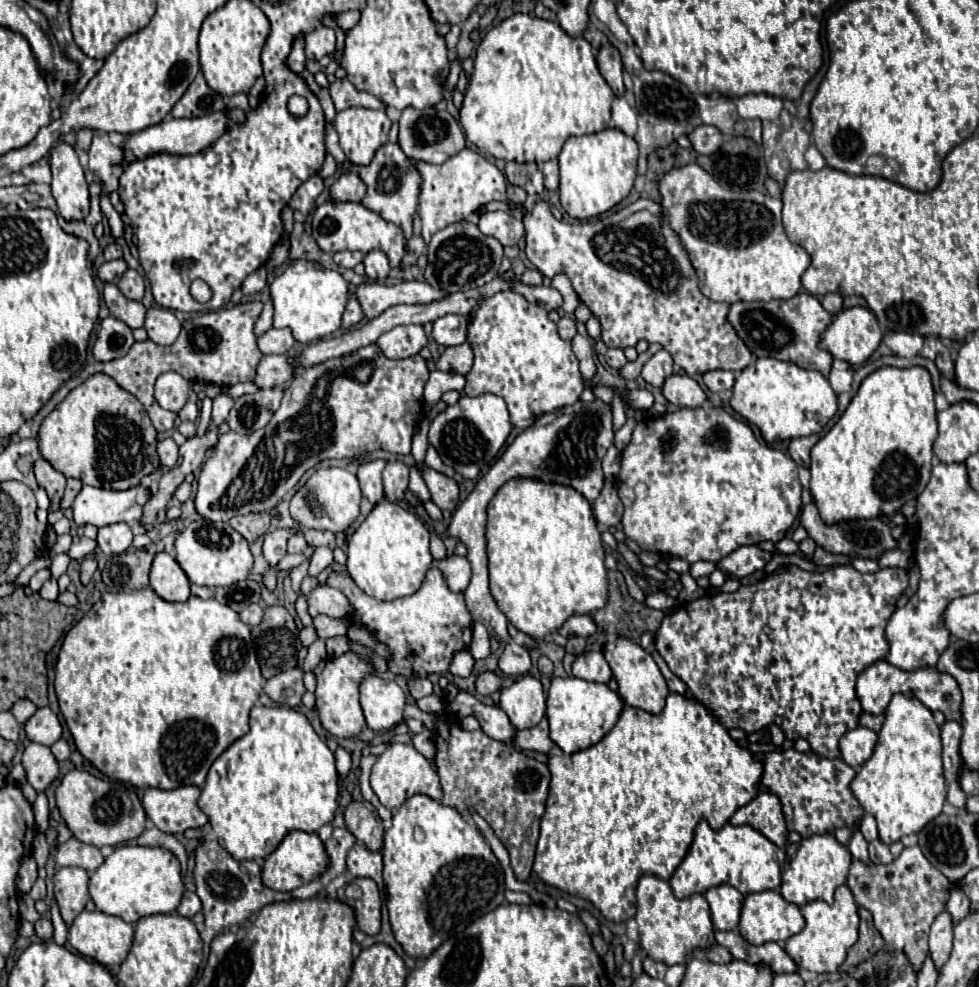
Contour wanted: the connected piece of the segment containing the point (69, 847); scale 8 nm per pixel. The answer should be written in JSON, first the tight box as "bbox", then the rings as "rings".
{"bbox":[55,837,103,873],"rings":[[[71,837],[69,841],[65,841],[65,843],[61,843],[57,847],[55,863],[59,867],[75,865],[75,867],[85,869],[87,873],[93,873],[103,863],[103,855],[101,855],[101,851],[97,847],[81,843],[75,837]]]}

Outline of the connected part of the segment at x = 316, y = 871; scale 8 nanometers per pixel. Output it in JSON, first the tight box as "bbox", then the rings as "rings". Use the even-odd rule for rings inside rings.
{"bbox":[261,831,327,891],"rings":[[[291,831],[281,845],[265,859],[265,865],[261,869],[261,879],[267,887],[275,891],[293,891],[301,885],[307,885],[311,879],[319,877],[327,867],[327,853],[323,849],[321,839],[317,833],[303,833],[303,831]]]}

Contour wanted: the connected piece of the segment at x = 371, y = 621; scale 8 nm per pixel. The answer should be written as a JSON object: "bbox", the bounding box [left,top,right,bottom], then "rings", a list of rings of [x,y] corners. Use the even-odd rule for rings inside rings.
{"bbox":[325,567,473,675],"rings":[[[437,567],[429,569],[421,589],[415,595],[395,601],[377,601],[365,595],[361,589],[357,589],[349,573],[333,571],[329,573],[325,585],[339,589],[349,599],[353,607],[353,613],[349,613],[349,623],[369,629],[369,633],[373,633],[373,637],[377,637],[377,641],[389,649],[387,665],[393,675],[447,675],[455,653],[469,649],[473,641],[473,617],[465,605],[463,593],[453,593]]]}

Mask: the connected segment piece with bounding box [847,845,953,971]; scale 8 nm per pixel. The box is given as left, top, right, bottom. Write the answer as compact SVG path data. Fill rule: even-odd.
M915 845L905 847L903 853L887 865L867 865L859 859L853 859L847 885L853 889L855 901L873 915L873 923L889 949L905 951L917 971L923 965L925 953L929 951L927 941L931 923L945 909L949 899L949 891L953 887L951 881L937 867L933 867Z

